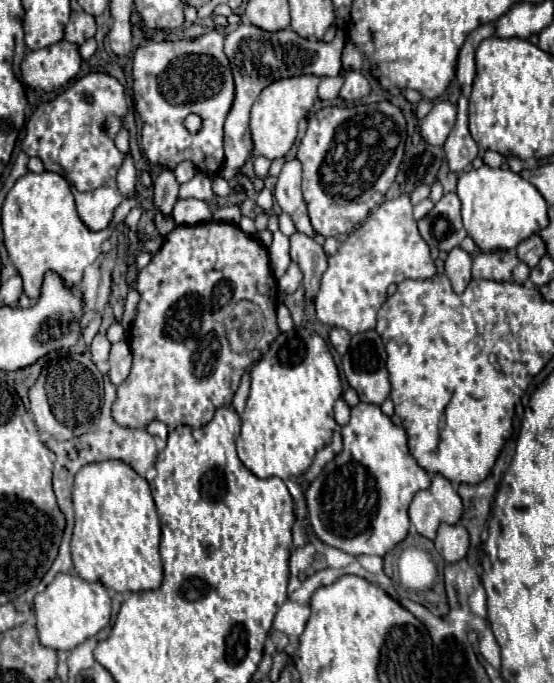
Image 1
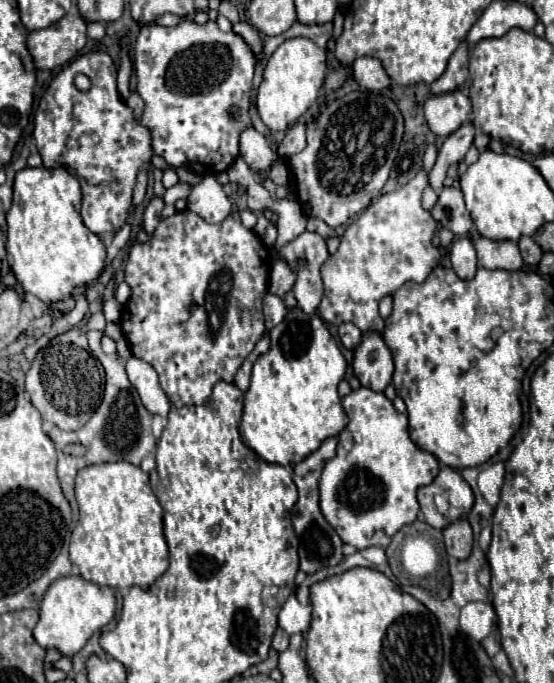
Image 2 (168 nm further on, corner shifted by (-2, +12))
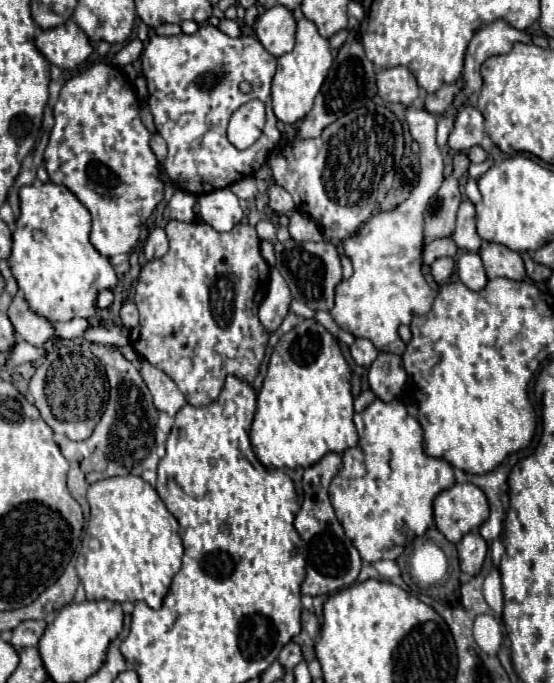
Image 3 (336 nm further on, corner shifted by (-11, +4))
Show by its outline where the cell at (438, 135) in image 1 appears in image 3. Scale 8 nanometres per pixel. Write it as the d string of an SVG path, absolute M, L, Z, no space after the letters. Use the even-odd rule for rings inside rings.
M473 106L459 108L459 116L455 116L455 128L449 136L449 146L455 152L467 152L471 146L479 144L485 130L483 130L483 114Z

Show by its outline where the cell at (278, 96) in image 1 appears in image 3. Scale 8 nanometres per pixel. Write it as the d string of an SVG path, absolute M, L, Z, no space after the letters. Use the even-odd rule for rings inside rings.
M299 8L295 10L295 18L297 18L295 48L277 60L277 72L273 76L273 86L271 86L273 112L275 112L277 120L283 122L285 126L293 126L299 120L303 120L303 116L307 116L307 112L313 108L313 100L319 94L319 88L333 62L329 42L327 42L327 38L319 36L317 26L313 22L305 20L305 16L301 14Z

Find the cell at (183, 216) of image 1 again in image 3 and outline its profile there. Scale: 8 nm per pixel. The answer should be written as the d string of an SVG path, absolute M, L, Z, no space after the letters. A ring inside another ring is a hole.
M221 188L199 196L199 216L217 232L229 232L243 218L239 198L229 190Z

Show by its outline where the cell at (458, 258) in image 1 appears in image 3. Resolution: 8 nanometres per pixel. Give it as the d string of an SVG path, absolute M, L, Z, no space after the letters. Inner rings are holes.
M461 252L457 258L457 272L461 282L471 290L481 290L487 284L483 260L477 252Z

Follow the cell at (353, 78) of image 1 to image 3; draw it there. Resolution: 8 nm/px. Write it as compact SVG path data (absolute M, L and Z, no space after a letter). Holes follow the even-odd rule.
M403 66L379 70L375 80L379 84L377 94L385 102L399 102L399 104L409 106L419 96L419 86L417 86L413 74Z

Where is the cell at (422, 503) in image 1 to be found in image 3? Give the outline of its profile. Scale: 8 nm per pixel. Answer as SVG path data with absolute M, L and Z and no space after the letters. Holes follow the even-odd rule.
M467 482L443 490L433 502L433 514L437 530L449 542L459 542L489 518L489 506L485 494Z

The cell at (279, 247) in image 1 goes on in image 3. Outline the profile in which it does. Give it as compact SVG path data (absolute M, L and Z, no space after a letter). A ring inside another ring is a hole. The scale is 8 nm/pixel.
M293 212L293 216L289 218L289 234L295 242L319 242L323 240L321 228L315 224L315 220L311 220L311 216L303 214L303 212Z

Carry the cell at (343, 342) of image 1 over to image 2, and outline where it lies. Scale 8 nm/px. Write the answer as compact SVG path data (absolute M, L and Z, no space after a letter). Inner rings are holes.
M346 322L346 324L340 324L340 326L338 326L338 336L340 336L342 344L344 344L348 350L354 350L354 348L360 344L362 332L360 332L354 324Z

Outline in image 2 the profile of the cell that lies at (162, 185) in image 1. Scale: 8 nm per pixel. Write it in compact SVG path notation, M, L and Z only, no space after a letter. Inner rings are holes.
M152 198L150 204L146 206L146 210L144 210L144 230L146 230L148 234L152 234L154 228L158 226L162 208L164 208L164 202L162 202L160 198Z

